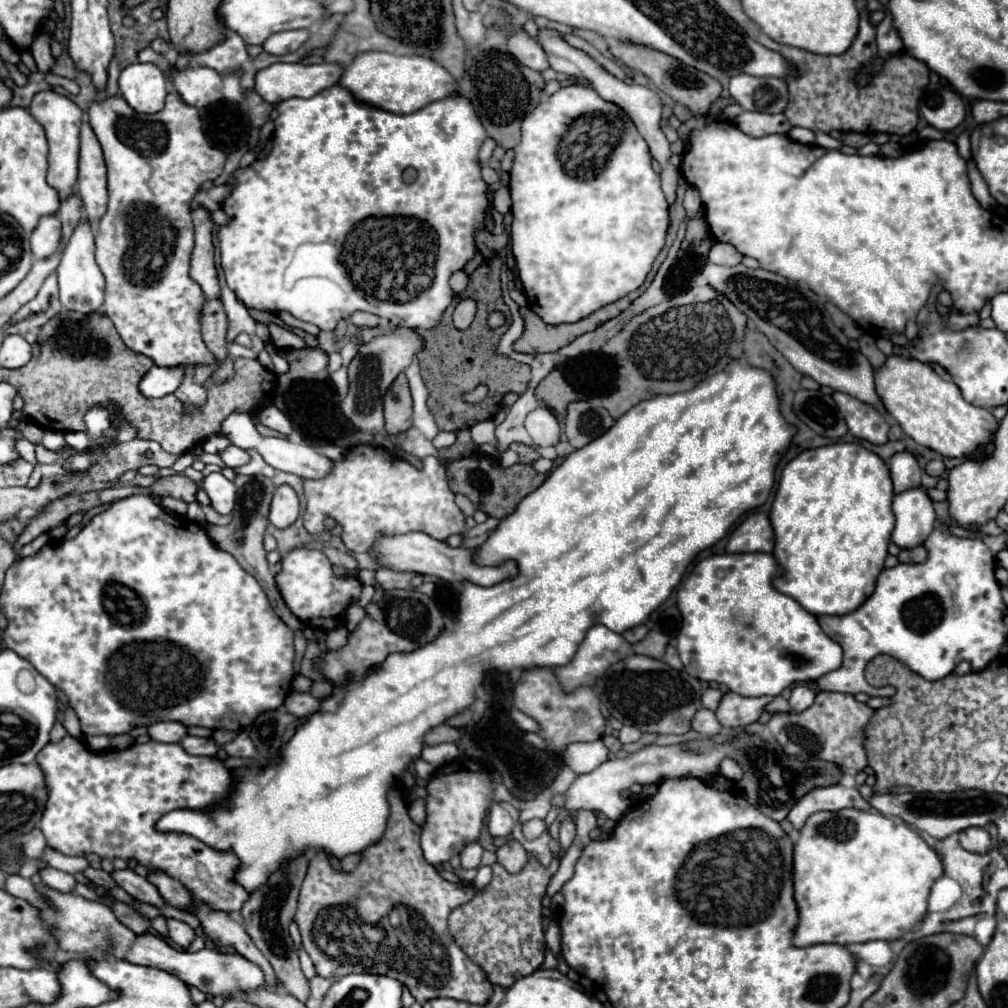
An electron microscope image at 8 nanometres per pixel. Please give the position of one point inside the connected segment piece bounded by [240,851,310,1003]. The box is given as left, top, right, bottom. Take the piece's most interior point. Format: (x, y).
(266, 915)

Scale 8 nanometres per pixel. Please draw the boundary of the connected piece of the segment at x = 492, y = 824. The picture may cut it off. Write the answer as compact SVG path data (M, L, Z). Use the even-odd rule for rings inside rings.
M492 803L490 815L488 815L488 823L486 823L486 825L488 825L488 831L490 831L492 837L508 837L510 831L512 831L514 821L512 821L510 813L508 813L502 805Z

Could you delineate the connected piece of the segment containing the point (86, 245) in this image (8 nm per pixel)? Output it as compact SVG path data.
M82 219L72 237L68 239L68 245L62 253L60 265L58 265L58 285L60 285L60 301L66 309L70 311L80 311L80 313L94 313L98 307L104 303L104 275L94 261L94 231L92 223L88 219Z

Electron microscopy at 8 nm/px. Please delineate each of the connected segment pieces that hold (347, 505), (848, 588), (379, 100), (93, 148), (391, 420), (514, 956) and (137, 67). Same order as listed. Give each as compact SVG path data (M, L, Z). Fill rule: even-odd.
M358 445L346 453L342 461L336 461L336 469L324 479L306 479L304 495L308 501L304 513L304 527L310 533L324 531L324 519L332 517L342 525L342 541L354 553L370 551L378 537L382 535L402 535L410 531L422 531L432 535L434 539L448 539L454 533L464 533L464 515L454 503L454 493L448 487L446 469L436 457L426 457L424 467L416 469L410 463L390 455L382 447Z
M834 443L800 453L780 477L778 491L770 509L774 529L774 559L780 575L772 585L776 591L794 597L814 615L846 615L856 611L874 591L876 577L884 569L890 533L894 529L892 479L886 463L858 443Z
M382 51L360 53L360 57L346 67L340 85L354 93L358 101L392 113L414 113L432 101L450 97L458 89L456 79L440 63L420 55L398 57Z
M84 115L80 129L80 171L78 171L78 193L84 201L84 211L90 221L104 215L108 203L106 189L106 165L102 157L102 147Z
M400 373L384 395L384 419L386 433L396 435L412 427L412 397L406 375Z
M528 853L528 863L520 873L508 873L502 865L494 863L492 881L480 889L474 899L450 913L448 927L456 945L478 967L482 967L482 971L486 971L492 985L502 985L508 989L516 979L534 973L542 965L546 951L542 931L542 897L556 869L558 861L544 867L534 853Z
M132 63L120 73L120 93L138 113L158 113L168 95L164 73L154 63Z

